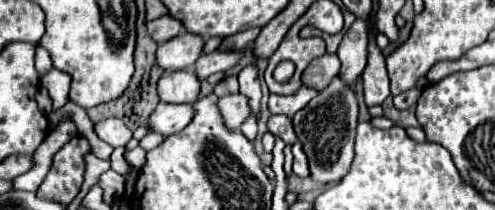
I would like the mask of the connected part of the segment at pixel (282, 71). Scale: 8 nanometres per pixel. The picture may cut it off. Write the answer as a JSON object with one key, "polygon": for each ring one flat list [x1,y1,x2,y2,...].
{"polygon":[[282,61,274,70,273,76,278,82,288,81,294,74,295,65,291,61]]}

